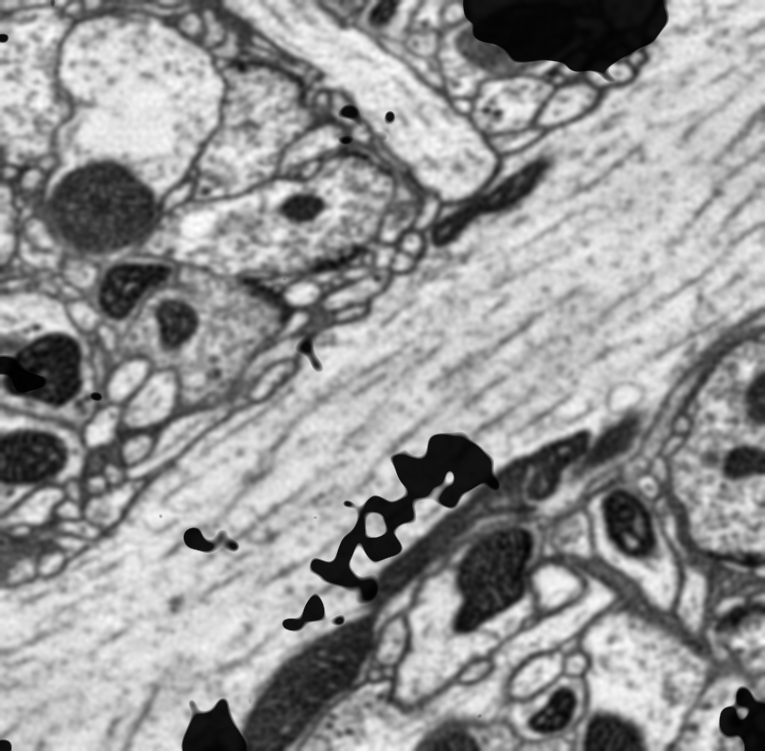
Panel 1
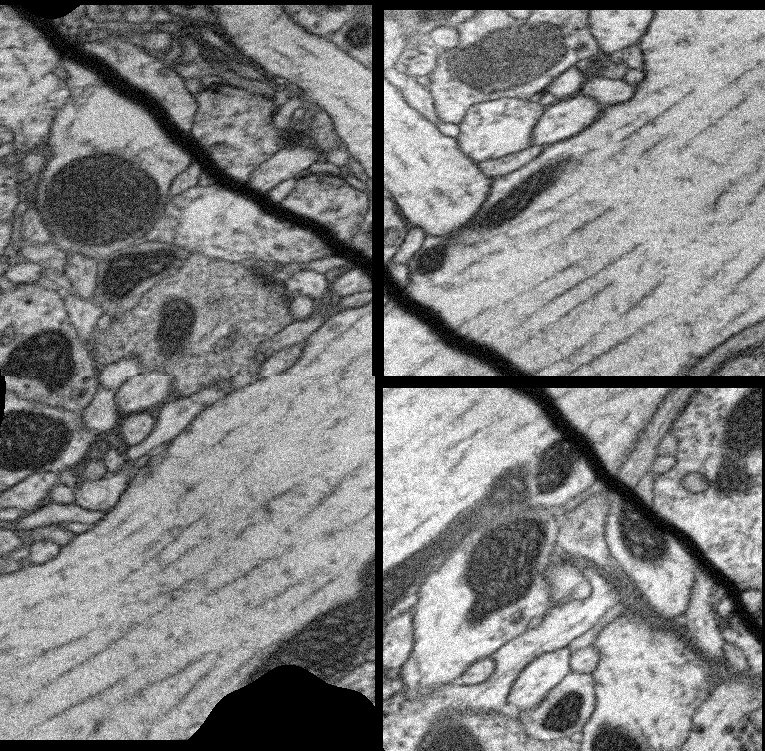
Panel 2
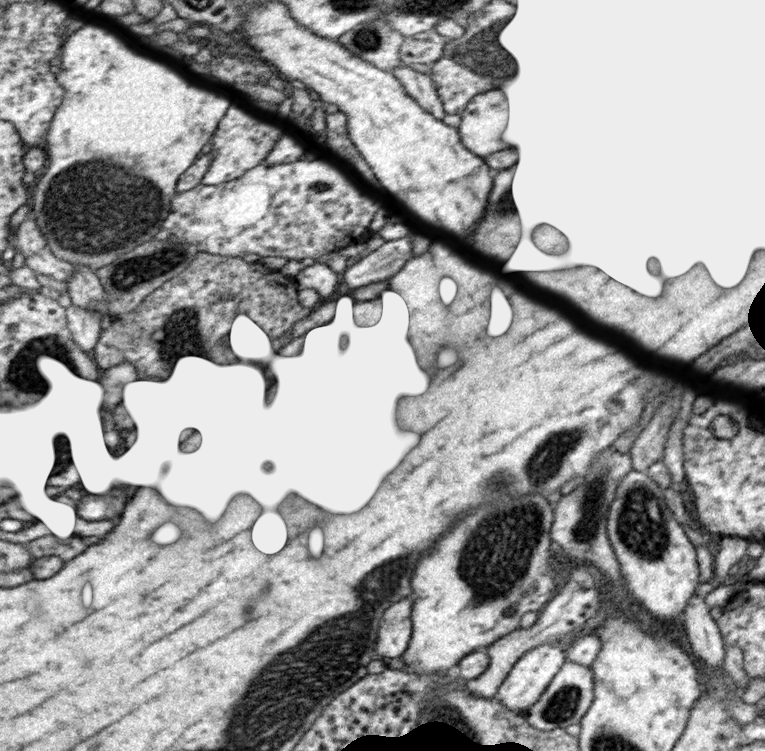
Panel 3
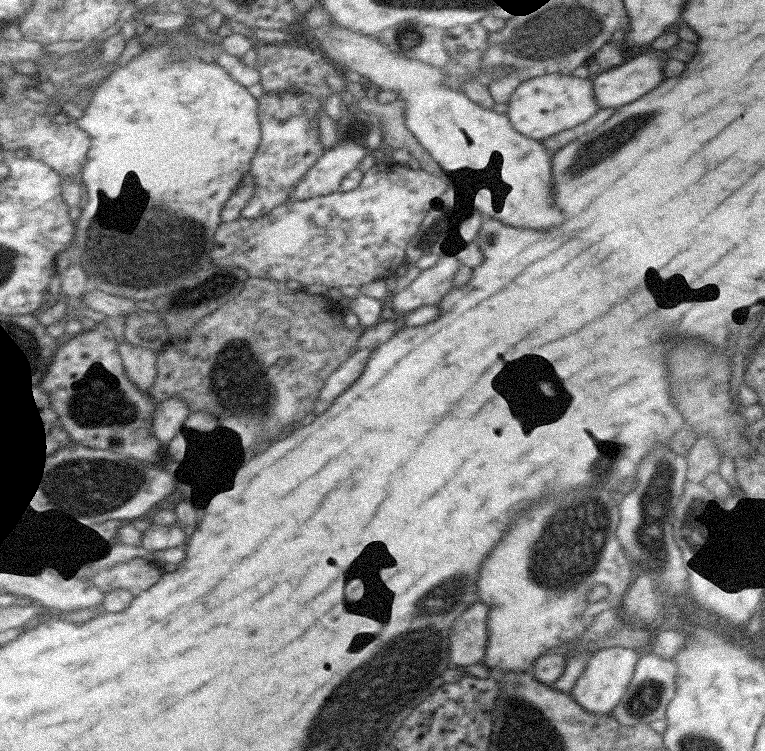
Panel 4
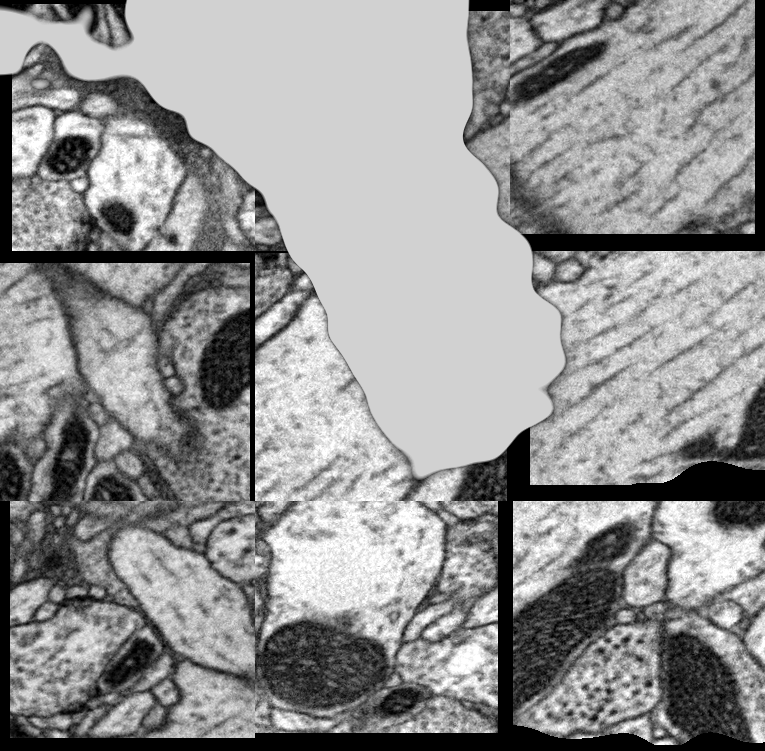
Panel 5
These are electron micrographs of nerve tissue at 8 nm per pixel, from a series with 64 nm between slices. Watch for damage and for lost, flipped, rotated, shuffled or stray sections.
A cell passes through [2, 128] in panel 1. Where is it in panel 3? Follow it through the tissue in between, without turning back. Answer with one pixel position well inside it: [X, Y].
[6, 63]

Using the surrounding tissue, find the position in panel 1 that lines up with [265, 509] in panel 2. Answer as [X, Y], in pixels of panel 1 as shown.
[264, 530]

